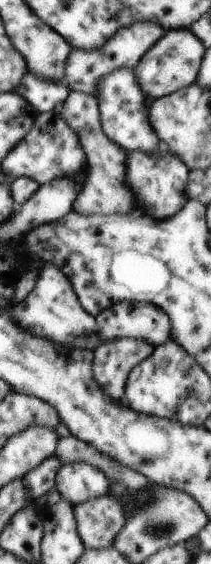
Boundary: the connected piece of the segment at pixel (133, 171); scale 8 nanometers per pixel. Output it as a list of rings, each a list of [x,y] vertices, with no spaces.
[[[162,146],[160,152],[154,152],[154,154],[130,152],[126,158],[128,158],[128,170],[126,170],[128,182],[148,214],[152,214],[154,218],[168,218],[168,216],[172,218],[188,204],[188,196],[184,192],[188,186],[191,169],[180,160],[179,155]]]

